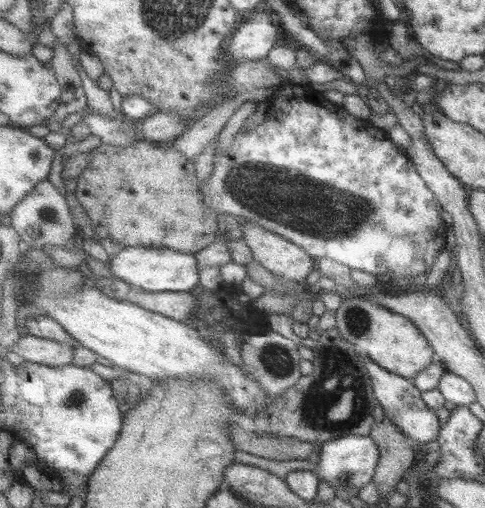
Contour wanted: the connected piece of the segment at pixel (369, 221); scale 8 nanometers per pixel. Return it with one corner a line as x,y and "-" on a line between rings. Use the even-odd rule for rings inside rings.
290,81
289,83
281,85
277,94
269,97
268,101
268,114
264,122
260,126
252,128
250,131
242,132
240,130
240,132
236,135
236,138
234,138
232,147
226,152
226,154
217,158
216,171
213,175
211,175
208,184
201,187
202,191
205,193
207,204
210,204
214,209
220,211
220,213
231,214
241,224
247,222
248,220
255,221
256,223
263,225
265,228
275,231
276,233
287,237
290,241
301,245
304,249
306,249
306,251
308,251
308,253
310,253
310,255
313,255
316,258
325,258
328,256
329,258
335,259
344,265
350,266
352,269
360,269
361,271
372,273
374,275
390,275
390,279
400,279
400,277
418,277
418,275
424,275
425,273
427,275
430,273
430,271
432,271
432,267
434,267
436,257
440,255
440,251
442,251
444,249
444,245
446,245
446,223
442,221
442,207
440,207
440,202
436,201
437,197
434,197
434,191
428,186
428,183
425,181
425,177
418,171
413,158
411,158
409,154
404,155
400,153
400,146
396,145
396,143
392,141
389,131
376,127
376,125
373,126
366,118
356,117
345,107
334,103
327,97
325,92
314,90
314,88
310,85
298,85

